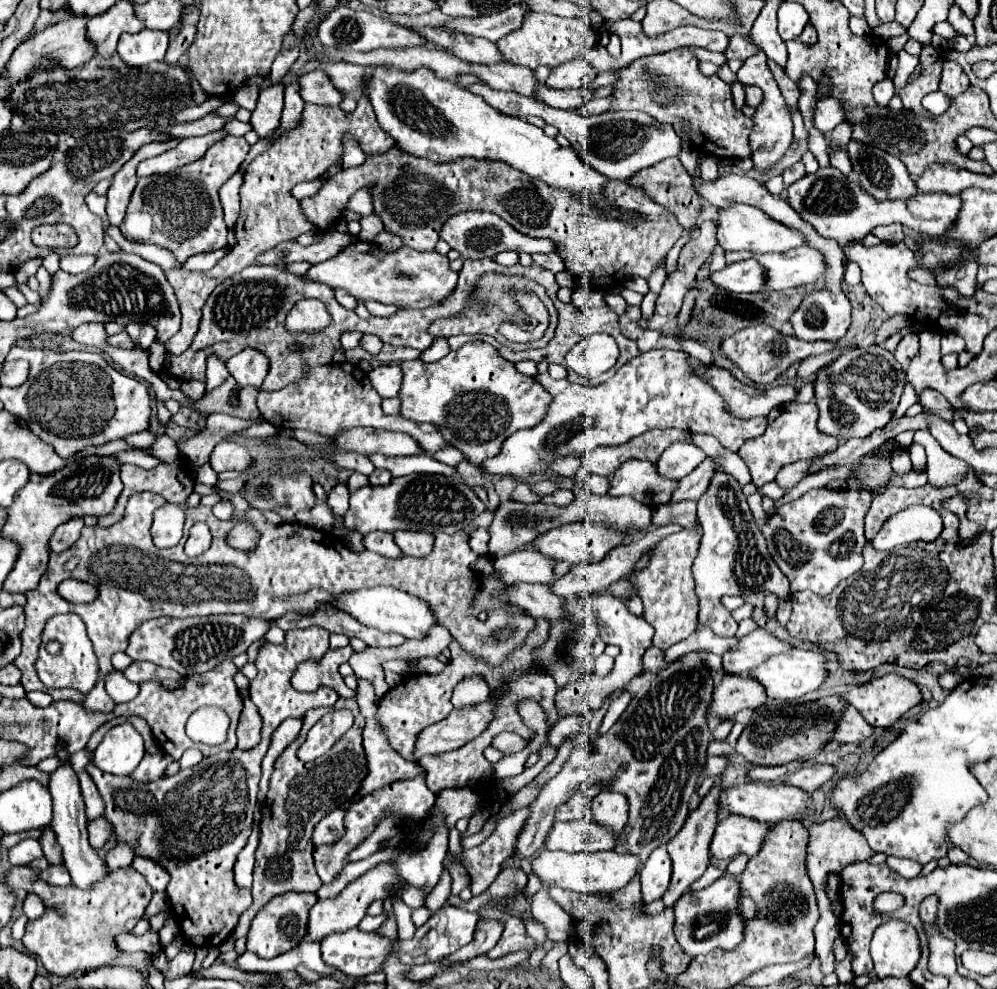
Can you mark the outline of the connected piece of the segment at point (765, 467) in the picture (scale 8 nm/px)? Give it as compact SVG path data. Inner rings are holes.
M814 403L782 405L780 409L774 409L768 415L768 427L760 437L754 437L754 441L746 441L740 447L738 453L748 465L752 481L756 483L758 489L768 481L774 481L774 477L786 463L794 463L794 461L808 459L812 455L820 455L820 453L828 453L836 449L838 439L820 433L816 427L816 419L818 419L818 407Z

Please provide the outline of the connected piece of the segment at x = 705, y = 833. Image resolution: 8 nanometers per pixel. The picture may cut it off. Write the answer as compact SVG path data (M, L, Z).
M720 781L710 789L710 793L700 801L700 805L688 815L688 819L684 821L680 833L676 833L676 837L672 837L672 841L668 843L668 853L672 859L672 881L668 891L664 893L662 901L666 907L672 907L682 893L696 881L702 877L704 869L710 865L710 857L708 857L708 845L712 841L712 833L716 829L716 821L718 821L718 813L716 813L716 795L720 795Z

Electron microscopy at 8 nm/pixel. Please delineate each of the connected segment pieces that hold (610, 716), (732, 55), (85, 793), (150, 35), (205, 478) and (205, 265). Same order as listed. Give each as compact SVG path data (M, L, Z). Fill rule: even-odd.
M624 691L620 696L614 698L610 704L610 707L602 721L602 725L598 730L598 734L601 736L606 733L616 721L621 717L622 713L626 710L631 696L628 691Z
M740 35L740 37L732 37L730 45L726 49L726 59L742 59L745 61L748 57L758 53L760 49L750 41L748 35Z
M80 773L78 775L80 779L80 789L82 789L82 797L84 797L84 803L86 803L86 815L88 819L98 819L98 817L104 817L104 801L92 781L92 777L88 773Z
M142 29L140 33L124 33L118 41L118 55L126 65L144 67L152 61L164 61L168 49L168 31Z
M204 463L204 465L198 467L198 471L196 471L196 479L198 479L200 483L212 485L212 483L218 481L218 475L216 475L216 471L210 467L210 463Z
M224 249L212 251L212 253L192 255L192 257L188 257L188 259L182 263L182 269L188 269L188 271L210 271L224 255L226 255Z

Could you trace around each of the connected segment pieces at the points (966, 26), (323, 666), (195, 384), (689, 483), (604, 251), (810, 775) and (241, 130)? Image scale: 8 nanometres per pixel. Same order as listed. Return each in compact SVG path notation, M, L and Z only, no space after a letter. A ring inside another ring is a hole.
M954 3L954 5L952 5L952 9L950 9L948 21L952 23L952 27L954 27L960 35L974 35L972 19L970 19L970 17L966 17L966 13L964 13L964 11L960 11L956 3Z
M352 647L328 649L320 661L302 661L292 675L292 687L296 691L318 691L320 687L334 689L340 697L356 699L357 690L348 689L344 679L338 673L338 667L348 661L352 655Z
M184 381L180 389L188 397L188 401L200 401L200 397L204 395L204 383L200 381Z
M706 457L700 467L696 467L688 477L684 477L672 495L672 501L694 500L698 501L707 490L710 480L720 463L712 457Z
M392 147L386 155L368 157L360 167L342 169L334 177L326 179L314 197L300 201L302 213L316 229L328 231L340 221L350 197L366 185L372 187L374 211L384 221L384 227L400 235L404 243L416 251L432 251L438 241L442 221L456 215L458 209L490 211L528 237L552 239L566 261L566 269L576 277L588 273L590 283L598 289L610 289L630 275L648 279L684 233L674 215L652 203L640 189L628 187L626 181L608 183L608 199L618 197L612 201L614 207L644 213L648 221L636 227L628 227L614 217L598 213L592 205L582 203L568 191L556 191L540 179L532 179L502 161L472 161L464 157L460 161L440 165L400 153L396 147Z
M808 765L808 767L800 767L798 771L794 771L790 777L788 777L788 785L796 785L796 787L802 787L804 791L812 793L816 789L820 789L824 783L832 781L836 773L836 767L834 765Z
M232 119L232 121L228 121L228 123L222 127L222 131L228 131L228 135L234 135L234 137L242 137L244 133L250 131L250 125L248 125L248 123L244 125L242 121Z

